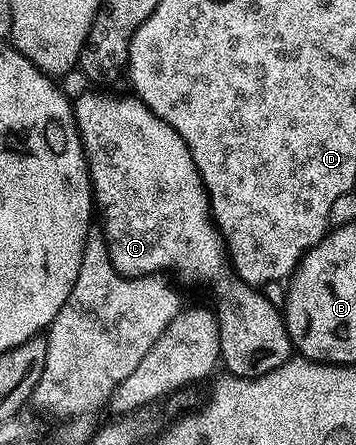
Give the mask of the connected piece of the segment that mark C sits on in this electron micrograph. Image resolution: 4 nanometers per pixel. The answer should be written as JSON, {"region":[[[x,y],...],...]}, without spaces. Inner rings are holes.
{"region":[[[89,91],[72,101],[74,122],[82,140],[90,187],[96,213],[102,216],[100,228],[106,238],[110,262],[123,277],[152,277],[175,273],[186,285],[203,285],[214,292],[220,314],[221,364],[225,372],[236,377],[259,377],[280,367],[292,356],[292,346],[283,310],[265,298],[261,288],[241,281],[234,271],[228,242],[214,224],[210,197],[200,171],[192,159],[192,151],[184,139],[164,119],[155,115],[137,96],[109,97],[106,91]]]}

